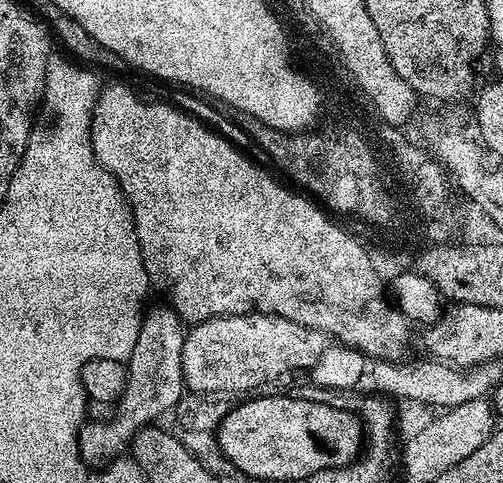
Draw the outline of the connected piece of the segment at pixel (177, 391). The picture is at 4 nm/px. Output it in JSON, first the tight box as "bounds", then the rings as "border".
{"bounds":[78,307,186,466],"border":[[[151,307],[142,317],[136,346],[126,364],[126,385],[117,397],[118,412],[107,420],[87,419],[78,432],[78,453],[87,466],[102,466],[118,459],[134,441],[134,435],[144,427],[153,425],[157,416],[173,413],[176,402],[184,395],[182,379],[182,351],[186,341],[184,321],[173,307]]]}

